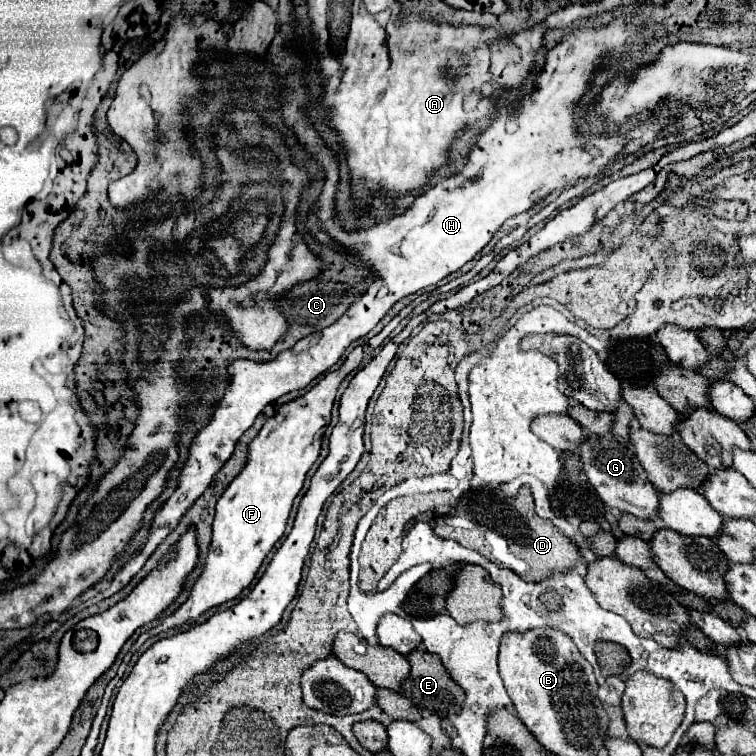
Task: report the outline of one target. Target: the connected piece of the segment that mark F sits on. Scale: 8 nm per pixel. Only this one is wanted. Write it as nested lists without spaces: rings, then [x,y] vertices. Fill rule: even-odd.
[[[368,344],[356,346],[338,370],[328,372],[304,396],[298,396],[296,400],[284,404],[276,416],[266,420],[258,436],[250,442],[248,462],[244,470],[230,482],[216,504],[214,536],[206,564],[190,592],[190,598],[208,600],[206,610],[216,604],[228,602],[228,598],[236,598],[244,588],[248,588],[264,558],[282,538],[294,498],[302,490],[308,470],[320,456],[322,438],[332,418],[336,392],[342,380],[360,366],[366,348]],[[282,412],[286,412],[286,418],[280,418]]]

